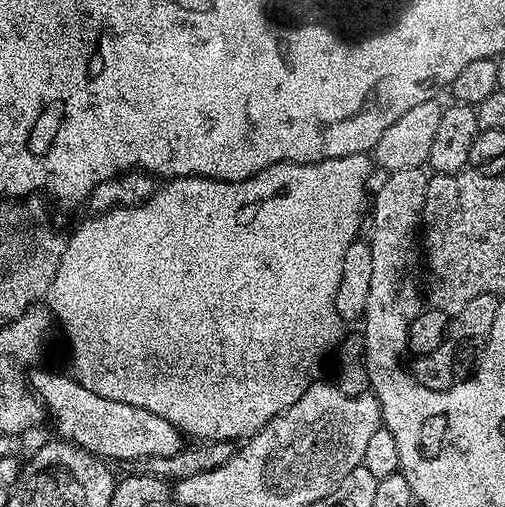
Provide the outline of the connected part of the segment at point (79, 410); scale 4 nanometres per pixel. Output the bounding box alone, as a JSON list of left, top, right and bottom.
[28,369,183,463]

